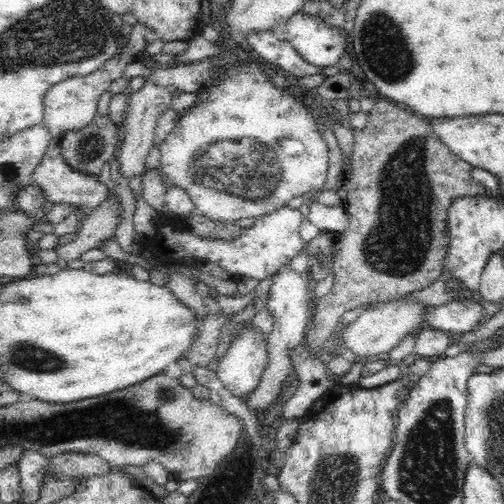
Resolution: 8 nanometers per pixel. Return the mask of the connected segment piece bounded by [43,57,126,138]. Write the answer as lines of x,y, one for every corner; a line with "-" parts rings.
116,57
108,59
104,64
94,72
86,76
70,77
62,82
55,84
44,95
44,127
50,131
50,135
54,138
62,137
66,132
80,130
86,128
94,120
97,114
97,104
99,103
101,94
110,88
110,84
118,78
122,78
122,74
126,68
120,65
120,60

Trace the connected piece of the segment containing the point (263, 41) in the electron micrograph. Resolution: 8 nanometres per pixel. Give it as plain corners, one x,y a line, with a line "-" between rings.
270,30
250,32
247,41
251,46
251,54
249,55
251,58
259,62
270,62
274,66
280,66
296,78
323,72
323,67
306,62
290,45
290,42

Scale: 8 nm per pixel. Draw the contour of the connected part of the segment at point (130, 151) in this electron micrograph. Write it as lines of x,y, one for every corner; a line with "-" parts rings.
145,79
144,84
138,91
129,93
129,105
126,118
120,123
124,140
122,140
120,152
116,156
120,170
128,181
144,172
145,162
150,150
153,148
158,118
166,110
171,108
170,102
172,98
174,98
174,92
171,88
154,84
148,81
148,79

